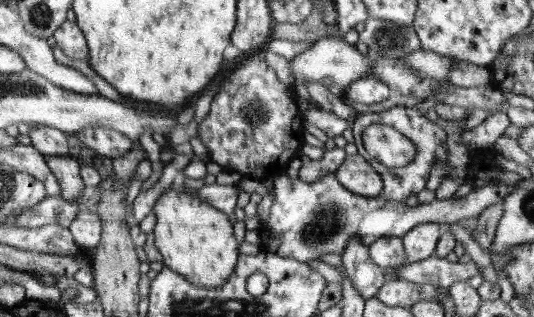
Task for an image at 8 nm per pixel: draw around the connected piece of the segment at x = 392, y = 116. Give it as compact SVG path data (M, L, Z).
M389 106L388 110L382 113L374 113L369 116L369 113L364 112L361 117L354 119L354 127L352 130L354 132L354 144L356 148L359 148L359 154L363 154L366 149L365 147L363 148L362 132L369 125L379 122L385 125L391 125L397 131L397 134L409 138L409 140L412 140L416 144L418 151L415 158L412 160L413 166L411 166L411 168L413 168L413 174L411 174L411 176L413 176L413 182L411 182L411 186L413 186L413 194L417 195L423 188L426 188L428 176L430 175L431 169L434 168L434 158L438 153L441 153L441 146L445 144L447 133L441 126L437 125L437 123L426 119L425 115L421 115L415 108Z

